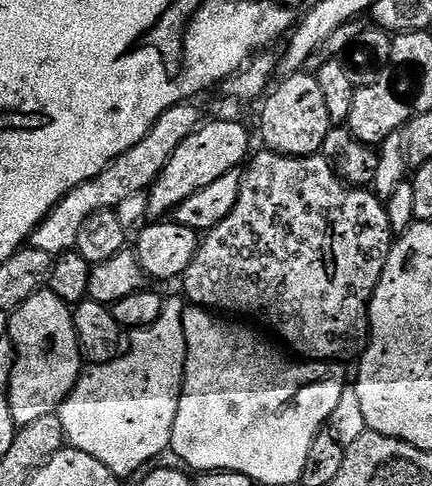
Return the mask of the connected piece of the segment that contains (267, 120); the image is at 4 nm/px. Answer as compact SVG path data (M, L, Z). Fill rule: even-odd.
M317 74L288 75L281 81L283 83L278 88L275 86L261 104L262 139L266 142L263 144L269 150L277 151L279 155L319 154L324 145L324 137L328 137L332 124Z

